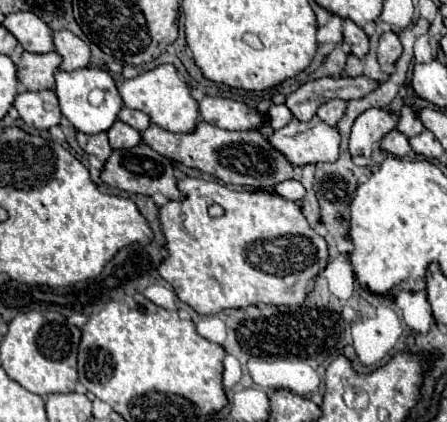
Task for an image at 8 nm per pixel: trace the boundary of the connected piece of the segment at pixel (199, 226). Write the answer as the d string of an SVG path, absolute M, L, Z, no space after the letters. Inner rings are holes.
M194 177L180 179L178 189L186 193L186 199L168 201L158 211L168 251L158 273L174 287L180 301L188 303L200 315L214 315L228 307L244 309L258 303L296 305L304 301L304 287L326 267L328 247L324 237L320 237L302 217L302 211L294 201L278 197L272 191L234 191L222 183ZM214 203L224 209L220 219L210 219L208 215L208 207Z

